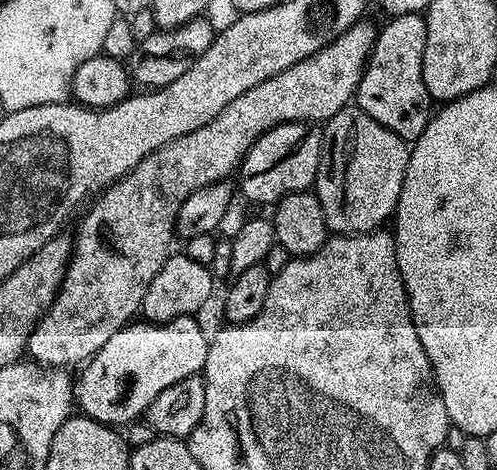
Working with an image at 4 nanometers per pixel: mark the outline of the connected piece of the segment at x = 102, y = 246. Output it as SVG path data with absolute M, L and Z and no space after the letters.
M365 23L353 24L342 36L326 44L315 55L303 58L303 62L295 62L287 70L259 82L259 86L239 94L239 98L235 98L235 102L227 105L207 126L167 142L143 158L143 162L136 164L123 179L108 185L96 197L97 201L92 201L93 209L82 218L77 228L73 255L69 257L69 269L65 271L57 297L33 330L31 356L33 352L32 359L36 363L62 370L72 369L72 364L84 365L101 349L103 342L111 338L111 334L125 327L140 313L151 278L159 274L171 255L169 243L175 240L177 215L183 202L187 202L195 190L224 181L232 172L234 175L240 169L241 160L249 147L264 132L286 122L324 122L339 114L339 110L350 107L379 31L378 25Z

